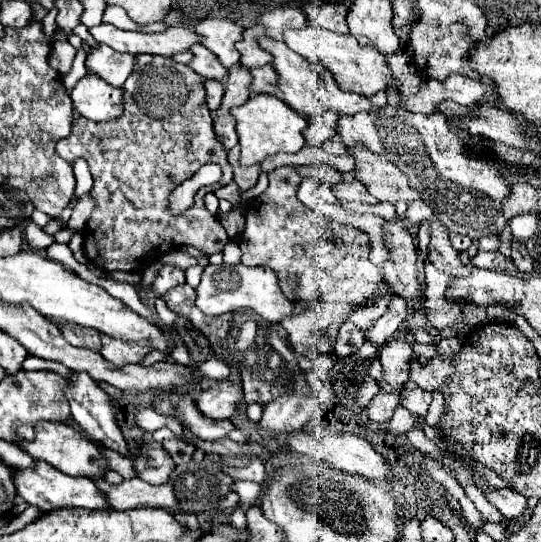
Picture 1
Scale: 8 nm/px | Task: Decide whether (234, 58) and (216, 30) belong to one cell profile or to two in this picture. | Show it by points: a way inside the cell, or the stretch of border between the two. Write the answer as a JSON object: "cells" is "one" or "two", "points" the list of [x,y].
{"cells":"one","points":[[222,50]]}

